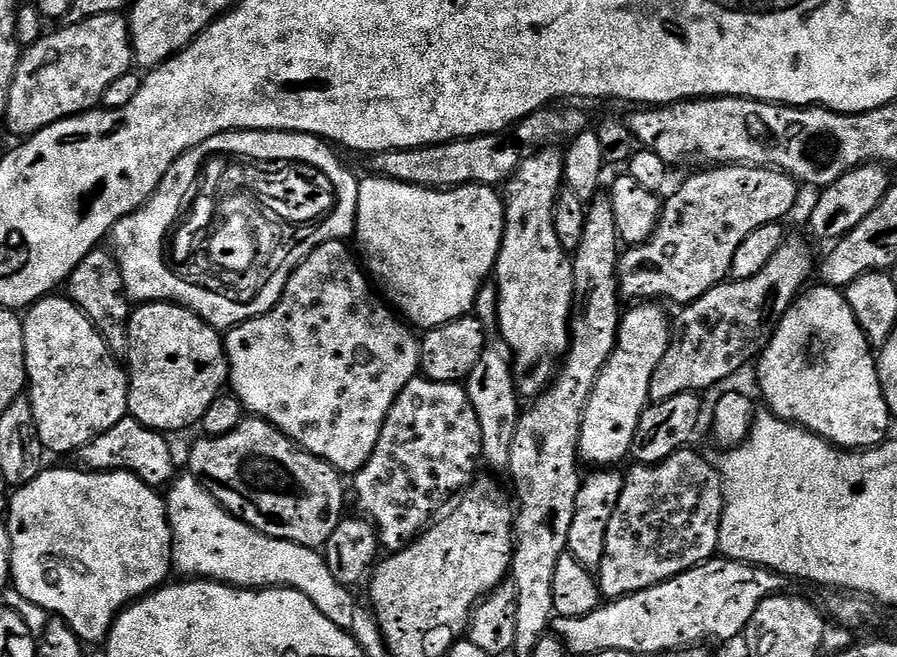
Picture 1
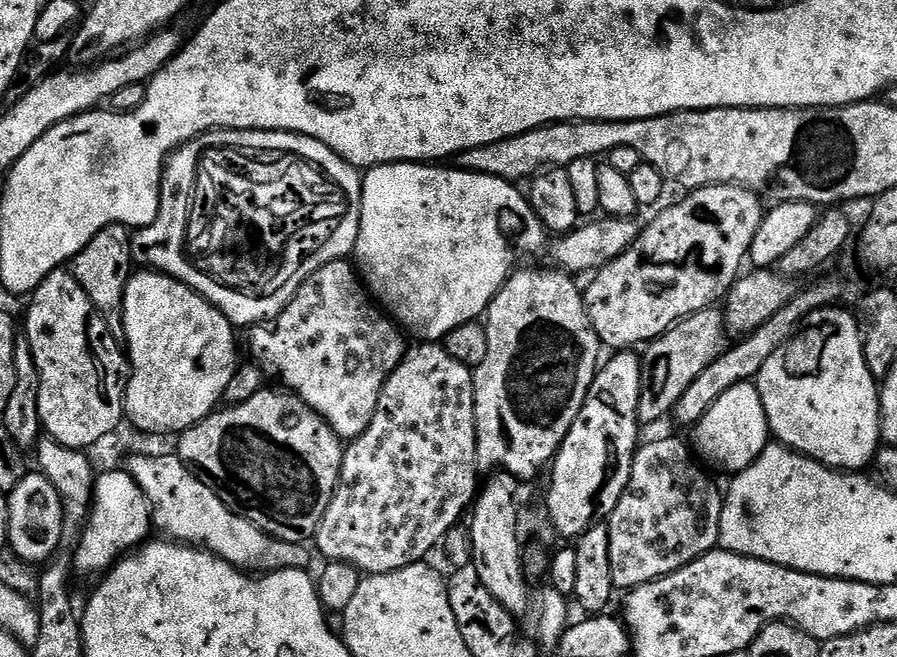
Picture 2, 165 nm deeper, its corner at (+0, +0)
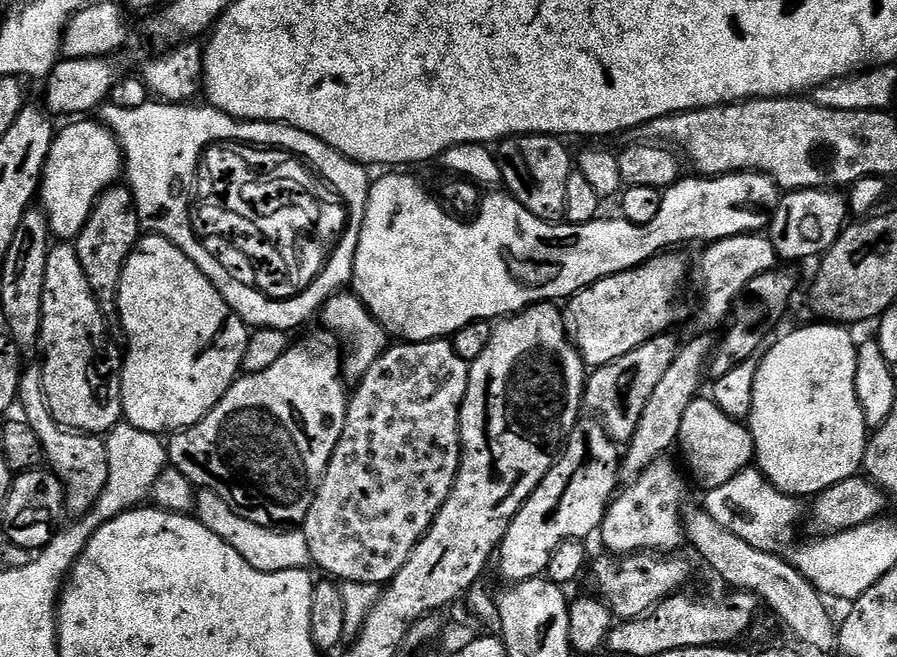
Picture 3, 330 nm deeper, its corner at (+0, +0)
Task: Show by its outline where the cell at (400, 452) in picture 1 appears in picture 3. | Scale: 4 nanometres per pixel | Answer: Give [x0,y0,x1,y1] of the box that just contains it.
[302,339,469,586]

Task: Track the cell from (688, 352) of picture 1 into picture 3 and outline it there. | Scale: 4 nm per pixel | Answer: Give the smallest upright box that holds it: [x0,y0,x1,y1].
[583,334,678,446]

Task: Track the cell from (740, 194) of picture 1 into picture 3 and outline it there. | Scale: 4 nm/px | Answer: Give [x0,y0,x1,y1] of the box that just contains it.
[563,250,690,370]

